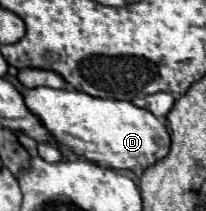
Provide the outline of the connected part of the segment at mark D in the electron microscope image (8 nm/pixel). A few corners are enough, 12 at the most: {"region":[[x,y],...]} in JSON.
{"region":[[34,88],[56,142],[140,172],[170,152],[160,118],[126,100]]}

